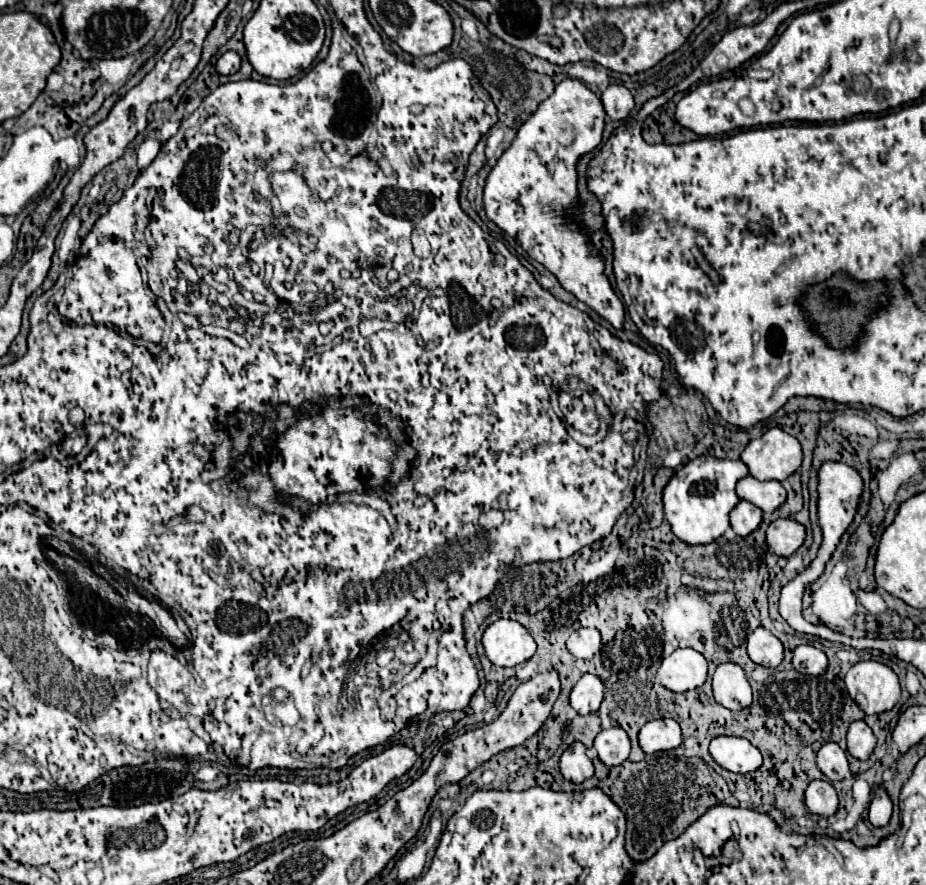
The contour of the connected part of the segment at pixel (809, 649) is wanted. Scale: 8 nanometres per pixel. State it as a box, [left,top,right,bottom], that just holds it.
[792,644,826,676]

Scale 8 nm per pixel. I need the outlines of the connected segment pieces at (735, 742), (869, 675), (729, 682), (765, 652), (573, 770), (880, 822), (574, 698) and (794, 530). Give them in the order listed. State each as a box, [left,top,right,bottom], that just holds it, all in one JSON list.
[[710,736,762,774],[846,660,900,714],[712,664,752,710],[748,628,784,666],[560,742,594,784],[868,784,892,828],[570,674,604,716],[766,518,806,556]]

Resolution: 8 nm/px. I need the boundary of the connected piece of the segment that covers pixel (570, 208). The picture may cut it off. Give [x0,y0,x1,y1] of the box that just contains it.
[484,78,624,330]

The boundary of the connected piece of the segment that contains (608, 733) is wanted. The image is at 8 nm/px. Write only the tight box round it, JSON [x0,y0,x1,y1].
[594,728,630,766]

